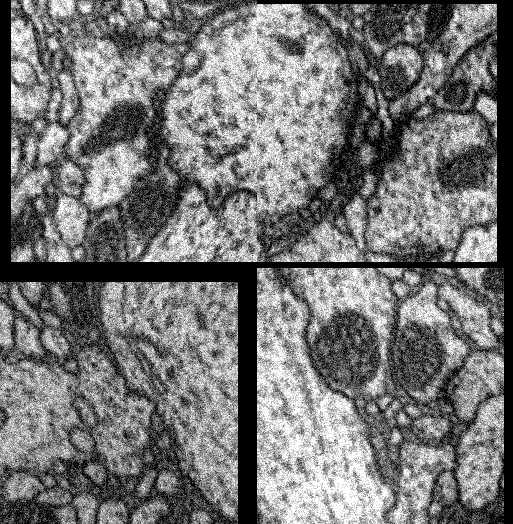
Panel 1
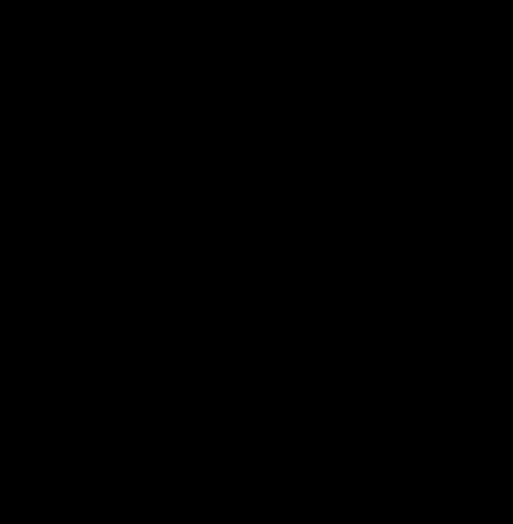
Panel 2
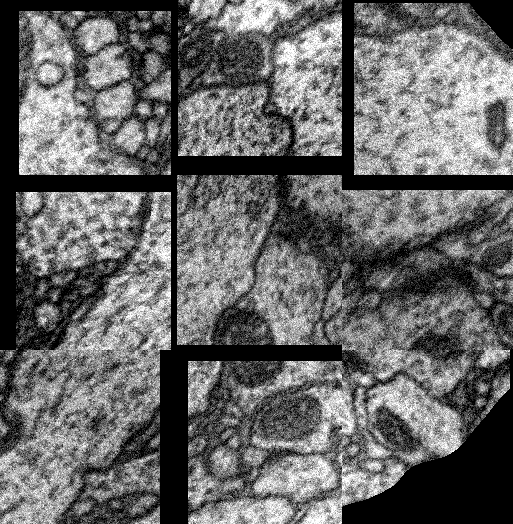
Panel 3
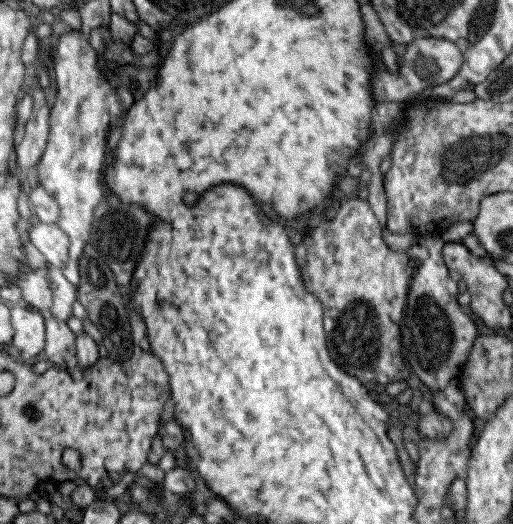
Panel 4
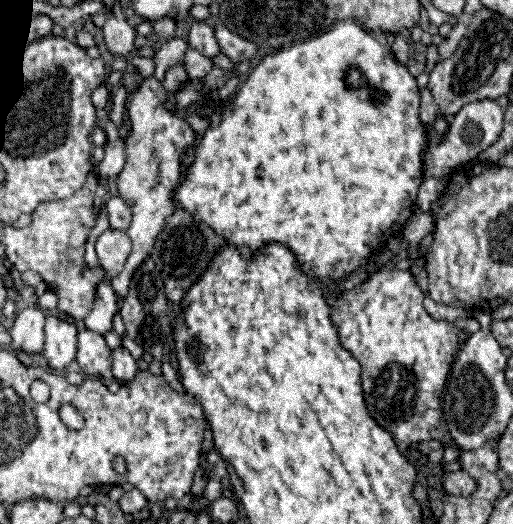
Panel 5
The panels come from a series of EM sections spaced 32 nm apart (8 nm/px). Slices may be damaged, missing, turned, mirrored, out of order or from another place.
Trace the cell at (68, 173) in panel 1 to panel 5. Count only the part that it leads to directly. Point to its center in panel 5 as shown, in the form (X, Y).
(120, 215)

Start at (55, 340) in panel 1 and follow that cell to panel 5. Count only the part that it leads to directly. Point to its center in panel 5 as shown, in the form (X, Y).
(125, 367)

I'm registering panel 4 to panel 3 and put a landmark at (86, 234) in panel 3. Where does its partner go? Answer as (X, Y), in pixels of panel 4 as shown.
(137, 406)

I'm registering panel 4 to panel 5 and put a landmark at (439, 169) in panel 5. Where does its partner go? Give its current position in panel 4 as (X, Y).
(390, 96)

